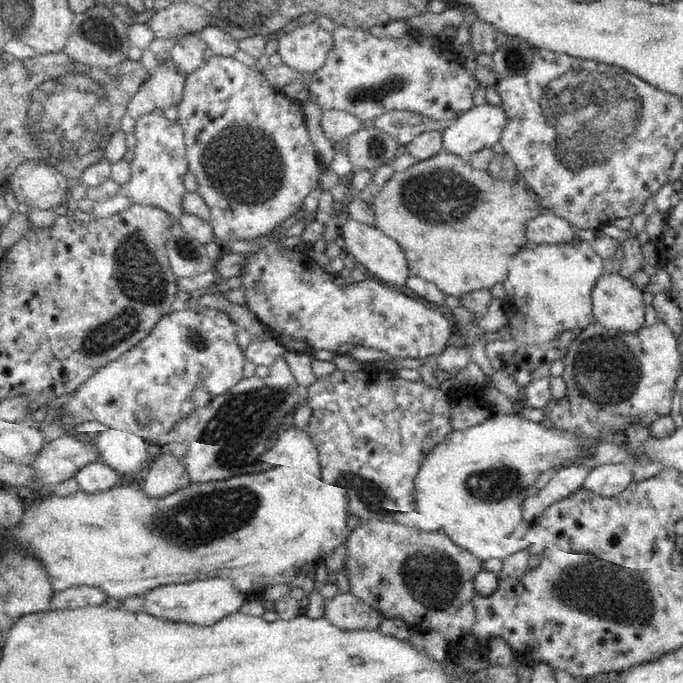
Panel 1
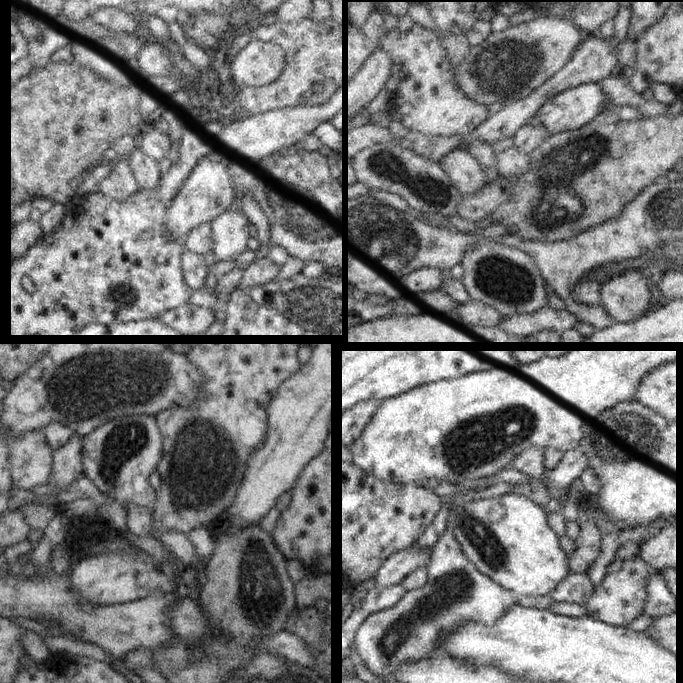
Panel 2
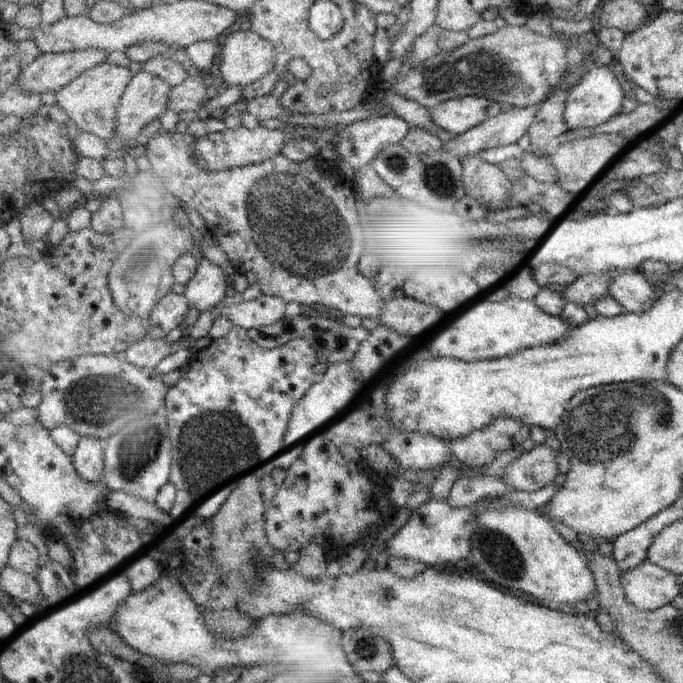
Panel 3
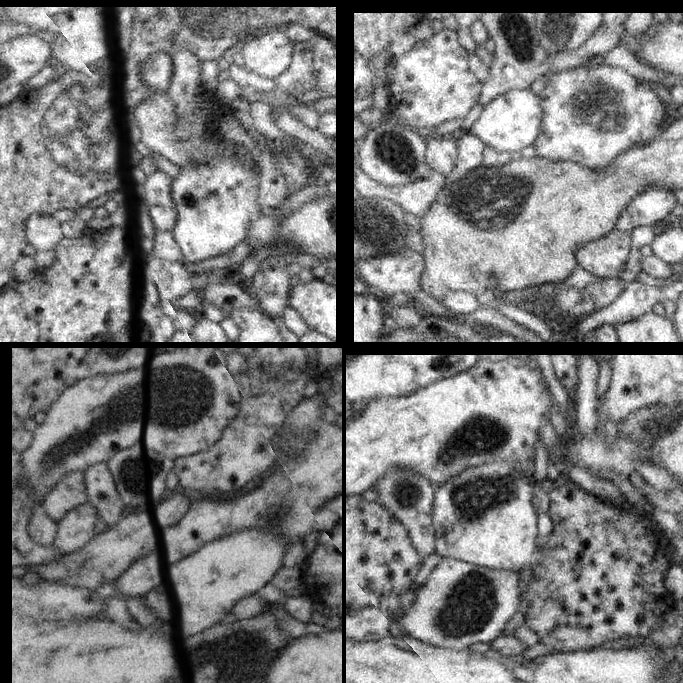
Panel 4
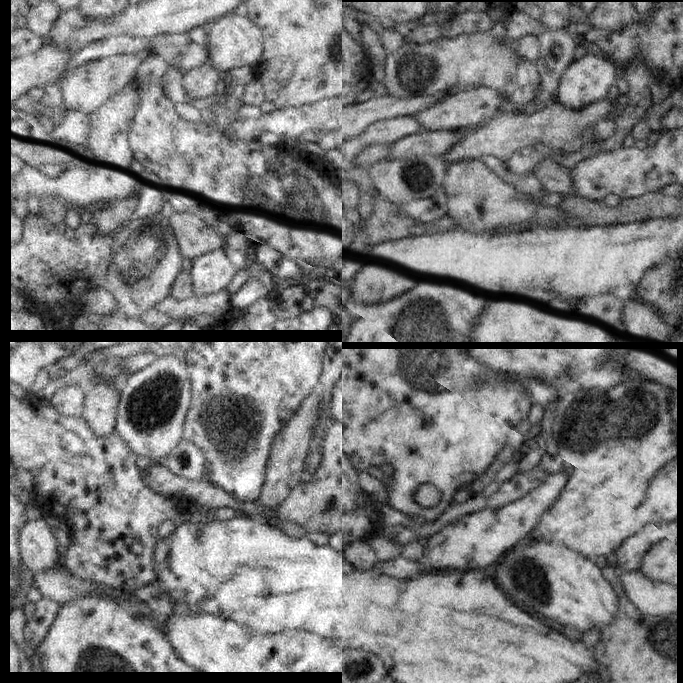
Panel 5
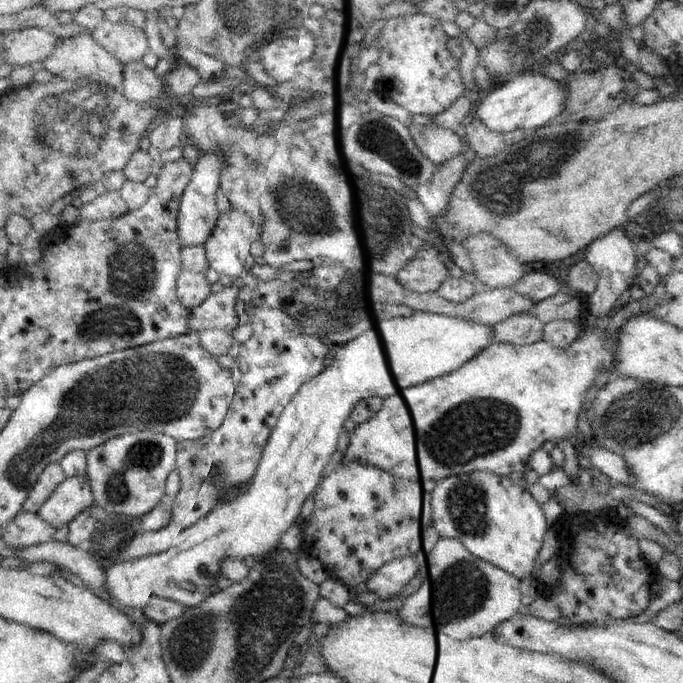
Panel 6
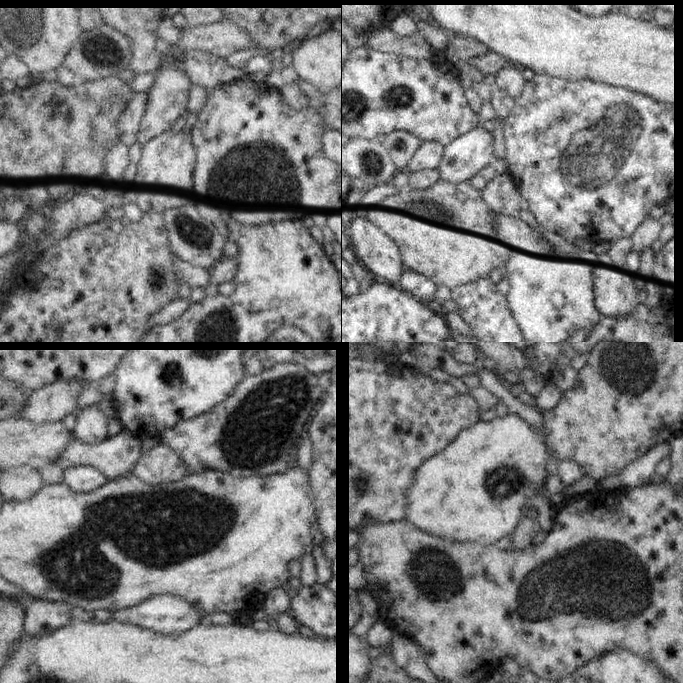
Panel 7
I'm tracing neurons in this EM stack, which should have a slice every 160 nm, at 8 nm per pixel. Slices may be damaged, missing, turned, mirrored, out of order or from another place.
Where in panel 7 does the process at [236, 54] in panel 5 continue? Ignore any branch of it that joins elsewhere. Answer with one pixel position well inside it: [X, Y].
[328, 59]

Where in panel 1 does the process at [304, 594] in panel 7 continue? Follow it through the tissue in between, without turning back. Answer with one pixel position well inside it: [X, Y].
[346, 610]

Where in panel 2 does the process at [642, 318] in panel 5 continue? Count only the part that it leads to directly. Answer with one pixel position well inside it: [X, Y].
[627, 298]

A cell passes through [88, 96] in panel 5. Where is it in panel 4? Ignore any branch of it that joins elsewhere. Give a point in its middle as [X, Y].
[88, 34]

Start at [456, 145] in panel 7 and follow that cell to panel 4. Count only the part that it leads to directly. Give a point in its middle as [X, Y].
[514, 121]

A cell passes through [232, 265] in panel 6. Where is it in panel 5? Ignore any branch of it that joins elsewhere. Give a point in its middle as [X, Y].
[212, 273]

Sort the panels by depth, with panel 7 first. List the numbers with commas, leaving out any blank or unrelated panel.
7, 1, 4, 6, 2, 3, 5

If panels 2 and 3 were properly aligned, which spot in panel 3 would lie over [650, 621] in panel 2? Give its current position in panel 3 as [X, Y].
[649, 616]

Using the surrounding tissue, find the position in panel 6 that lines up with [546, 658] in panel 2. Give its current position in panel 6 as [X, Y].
[542, 648]

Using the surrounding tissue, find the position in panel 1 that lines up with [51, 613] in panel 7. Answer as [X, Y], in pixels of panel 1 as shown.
[70, 610]

